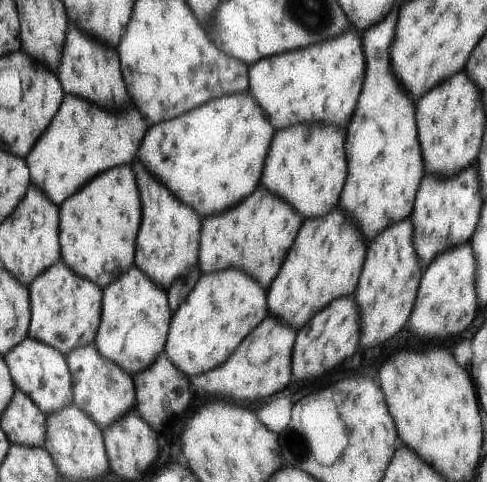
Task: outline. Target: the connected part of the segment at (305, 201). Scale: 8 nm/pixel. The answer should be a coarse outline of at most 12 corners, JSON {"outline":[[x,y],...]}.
{"outline":[[278,130],[262,184],[302,216],[334,208],[346,130]]}

